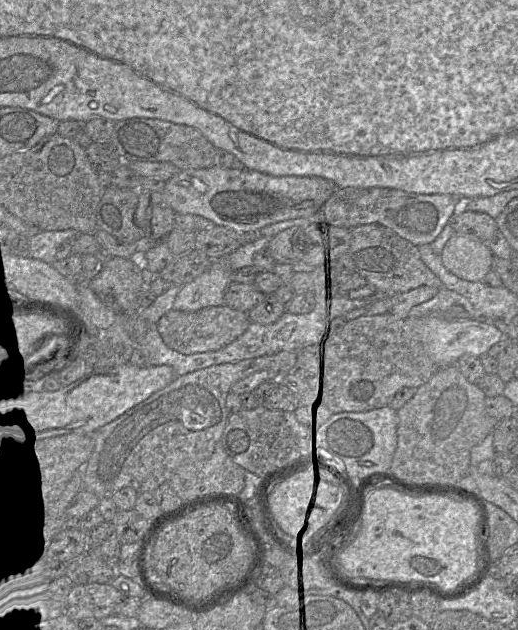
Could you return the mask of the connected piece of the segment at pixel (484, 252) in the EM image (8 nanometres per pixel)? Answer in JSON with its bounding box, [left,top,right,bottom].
[440,233,494,282]

